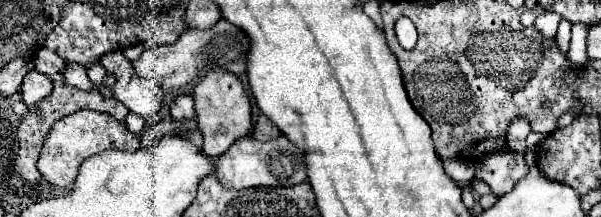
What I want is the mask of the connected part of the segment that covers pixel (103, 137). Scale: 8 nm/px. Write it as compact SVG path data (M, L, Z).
M79 110L71 116L65 116L59 122L55 122L49 138L43 144L41 156L37 160L37 168L49 184L67 192L75 184L79 166L87 158L91 158L95 154L101 154L103 150L109 150L109 148L135 152L137 148L141 148L139 136L131 134L127 130L125 122L117 122L111 114L101 114L101 112L93 112L93 110Z

